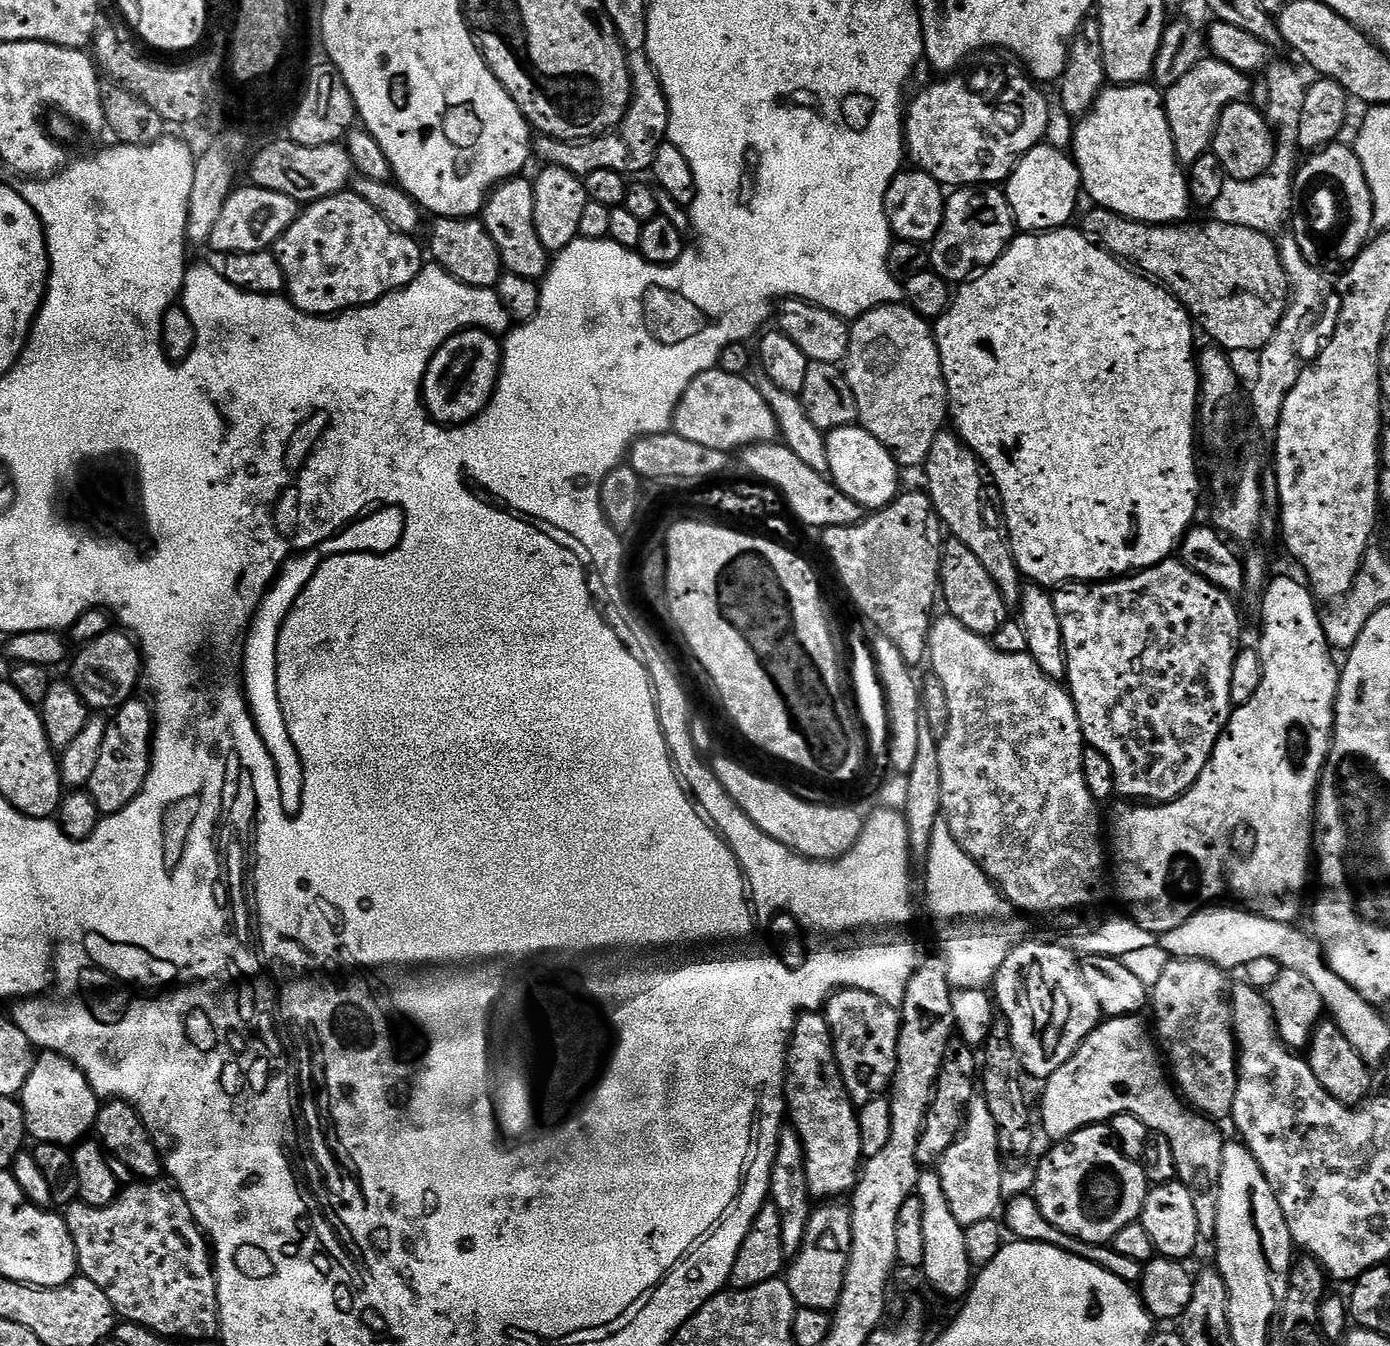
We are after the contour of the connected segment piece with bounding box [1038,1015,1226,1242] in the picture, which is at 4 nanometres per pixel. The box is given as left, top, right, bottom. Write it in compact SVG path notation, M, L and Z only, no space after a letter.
M1139 1015L1113 1016L1097 1024L1095 1030L1081 1042L1075 1054L1061 1068L1054 1070L1052 1076L1047 1077L1045 1084L1048 1085L1045 1086L1044 1097L1040 1100L1038 1120L1039 1123L1041 1120L1042 1123L1048 1124L1049 1141L1059 1142L1074 1134L1079 1128L1111 1121L1113 1116L1123 1112L1134 1114L1134 1118L1142 1118L1149 1132L1162 1134L1166 1142L1170 1142L1174 1150L1179 1183L1185 1184L1194 1198L1194 1210L1198 1214L1201 1237L1212 1242L1216 1239L1216 1191L1220 1181L1222 1150L1226 1137L1212 1125L1215 1123L1209 1117L1193 1110L1178 1095L1177 1089L1166 1075L1166 1068L1157 1045L1153 1041L1153 1045L1148 1041L1149 1025L1147 1028L1140 1019Z

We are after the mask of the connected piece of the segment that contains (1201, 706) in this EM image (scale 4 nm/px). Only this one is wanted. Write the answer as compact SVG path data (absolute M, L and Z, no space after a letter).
M1176 558L1164 560L1153 568L1137 570L1119 578L1108 578L1103 582L1069 582L1053 595L1054 610L1062 626L1068 695L1076 707L1078 722L1087 747L1096 748L1101 752L1112 768L1112 781L1116 784L1117 797L1128 802L1167 804L1170 800L1178 799L1200 776L1230 715L1230 705L1233 703L1229 678L1238 651L1236 631L1240 628L1240 618L1232 600L1233 597L1229 593L1215 588L1206 577L1199 576L1187 564Z

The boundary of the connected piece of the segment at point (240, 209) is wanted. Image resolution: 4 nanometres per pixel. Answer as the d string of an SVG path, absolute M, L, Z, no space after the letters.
M255 186L237 187L224 200L218 220L210 230L206 241L219 254L229 252L262 252L271 249L283 232L296 221L297 201L274 190L262 190Z

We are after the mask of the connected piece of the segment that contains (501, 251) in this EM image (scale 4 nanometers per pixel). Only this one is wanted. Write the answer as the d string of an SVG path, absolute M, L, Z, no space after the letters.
M513 178L497 184L484 202L482 219L490 238L494 238L494 246L498 246L498 254L501 262L504 263L504 271L539 281L550 267L550 253L539 241L538 230L534 230L533 181L524 179Z

